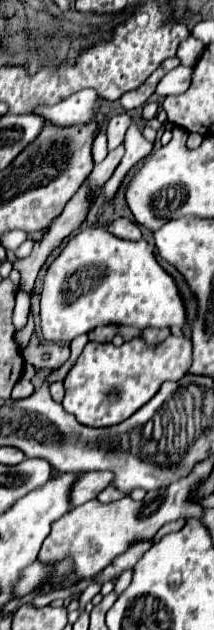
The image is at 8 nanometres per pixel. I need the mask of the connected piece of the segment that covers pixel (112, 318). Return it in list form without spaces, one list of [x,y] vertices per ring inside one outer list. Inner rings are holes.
[[[86,228],[66,242],[62,252],[54,258],[54,262],[46,270],[40,300],[40,326],[48,342],[70,344],[76,336],[88,334],[92,332],[92,328],[104,324],[124,324],[142,330],[170,326],[184,328],[188,320],[176,280],[156,262],[152,246],[146,240],[138,242],[122,240],[106,230]]]

